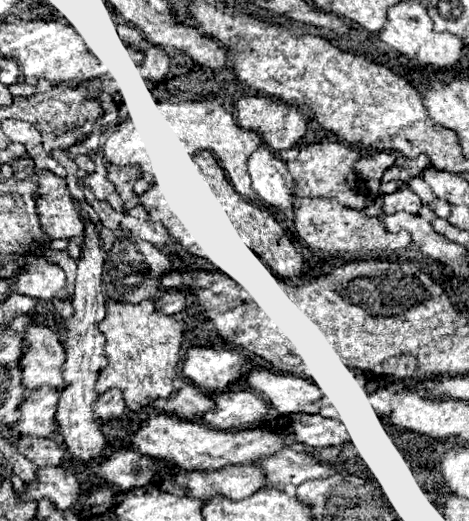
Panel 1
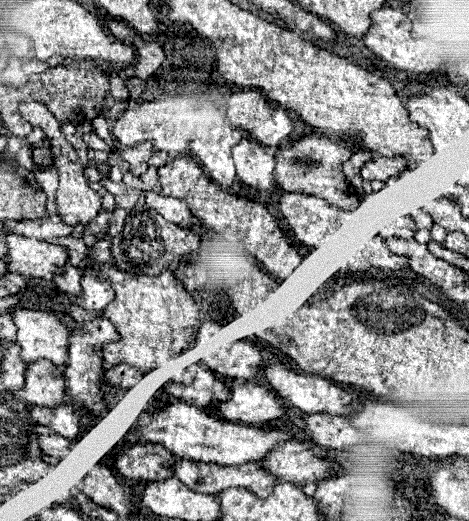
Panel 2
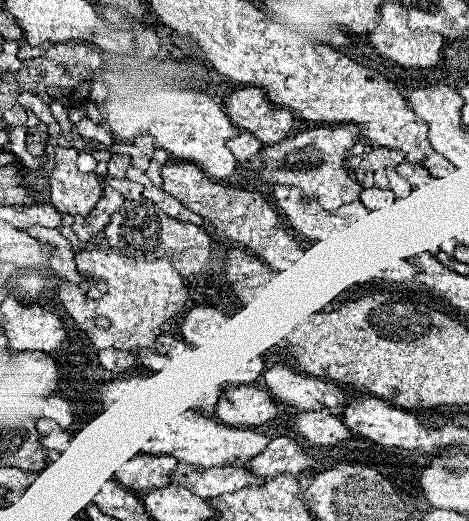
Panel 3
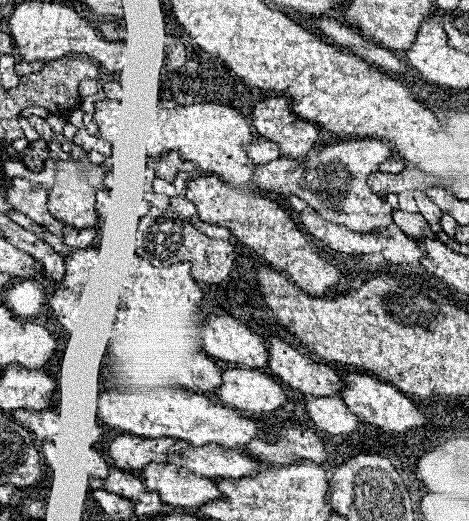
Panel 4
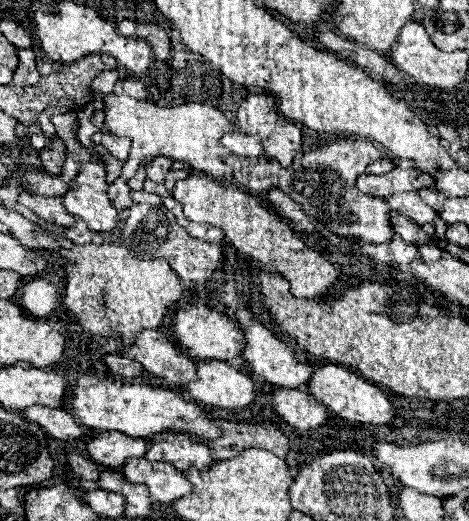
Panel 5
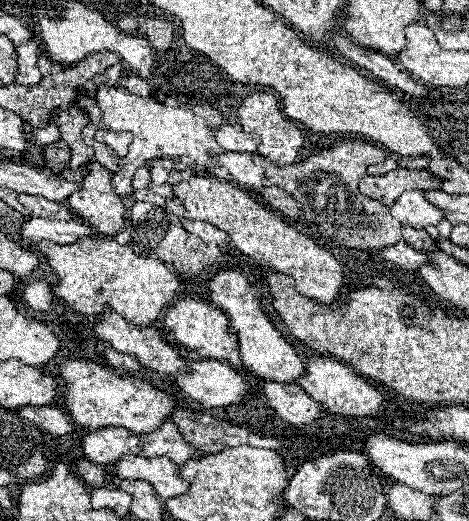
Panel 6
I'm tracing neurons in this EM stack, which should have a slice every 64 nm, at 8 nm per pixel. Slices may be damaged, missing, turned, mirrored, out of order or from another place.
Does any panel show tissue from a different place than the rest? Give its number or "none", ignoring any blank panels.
none

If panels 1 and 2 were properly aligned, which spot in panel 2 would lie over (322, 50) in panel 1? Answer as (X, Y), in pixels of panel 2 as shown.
(300, 52)

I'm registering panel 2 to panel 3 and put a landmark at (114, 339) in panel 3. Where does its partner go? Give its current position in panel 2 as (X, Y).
(120, 348)

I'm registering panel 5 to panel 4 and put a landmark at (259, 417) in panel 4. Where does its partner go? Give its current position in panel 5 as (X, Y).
(233, 415)

